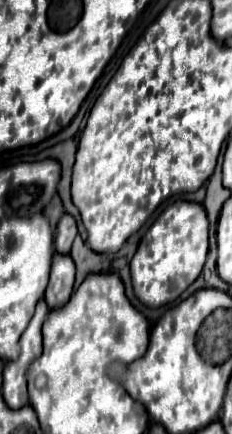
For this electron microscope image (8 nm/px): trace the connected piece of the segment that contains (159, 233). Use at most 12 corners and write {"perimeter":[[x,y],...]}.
{"perimeter":[[176,200],[130,262],[136,298],[174,302],[208,254],[202,204]]}

